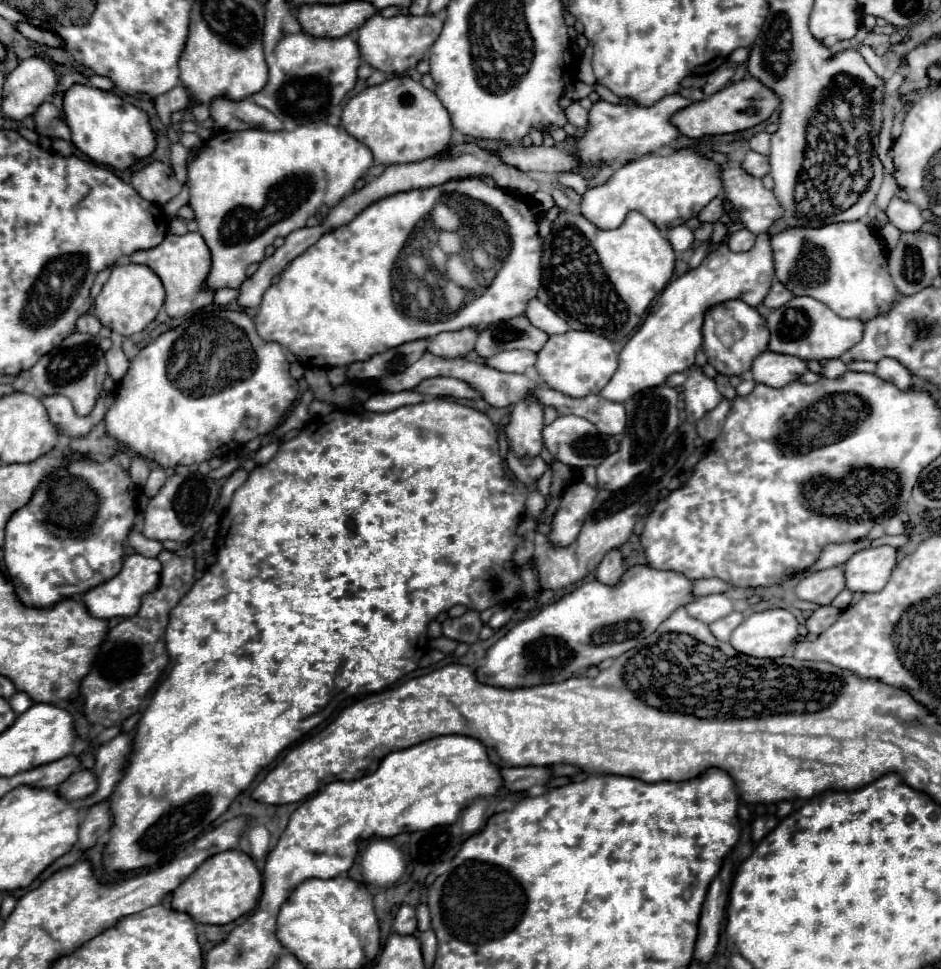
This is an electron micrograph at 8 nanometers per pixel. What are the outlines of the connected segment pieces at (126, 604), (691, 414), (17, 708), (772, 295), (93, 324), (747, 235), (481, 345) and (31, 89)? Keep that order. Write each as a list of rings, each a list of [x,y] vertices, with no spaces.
[[[133,553],[133,555],[129,555],[123,561],[121,571],[113,579],[109,579],[109,581],[93,587],[93,589],[89,589],[83,595],[83,601],[85,601],[87,609],[89,609],[89,613],[93,617],[99,617],[99,619],[133,617],[141,609],[143,595],[147,595],[147,593],[151,593],[151,591],[157,589],[157,585],[159,585],[159,573],[161,573],[159,559],[155,559],[155,557],[143,557],[139,553]]]
[[[701,369],[673,373],[667,377],[665,383],[671,387],[683,387],[683,400],[689,421],[699,421],[707,411],[715,409],[723,399],[723,395],[715,387],[715,381],[705,377]]]
[[[17,691],[13,697],[9,697],[9,703],[11,703],[11,707],[13,707],[13,711],[15,713],[25,713],[31,705],[33,705],[33,701],[29,699],[29,695],[25,695],[23,691]]]
[[[775,281],[775,283],[773,283],[773,287],[771,287],[771,291],[769,291],[769,295],[765,297],[765,301],[763,301],[763,303],[765,303],[769,309],[777,309],[777,307],[785,305],[791,297],[793,297],[793,293],[791,293],[783,283]]]
[[[83,315],[79,321],[77,321],[77,329],[81,331],[81,333],[89,333],[89,335],[99,335],[99,331],[101,331],[101,321],[95,317],[95,315]]]
[[[739,229],[739,231],[733,231],[729,233],[729,239],[727,239],[727,245],[731,251],[749,251],[755,243],[755,235],[747,229]]]
[[[525,315],[517,319],[509,319],[505,323],[497,323],[493,327],[487,327],[479,333],[479,339],[475,343],[475,351],[479,357],[487,359],[501,351],[509,349],[527,349],[527,351],[541,351],[545,341],[549,339],[547,333],[533,327]]]
[[[45,57],[23,59],[5,79],[1,111],[5,117],[21,121],[33,115],[59,87],[59,75]]]

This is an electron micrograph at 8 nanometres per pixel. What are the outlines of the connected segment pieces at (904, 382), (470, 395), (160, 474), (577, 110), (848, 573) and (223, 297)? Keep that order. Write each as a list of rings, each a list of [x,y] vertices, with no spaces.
[[[881,359],[877,363],[877,373],[875,375],[889,381],[889,383],[893,383],[893,385],[897,385],[903,391],[911,389],[911,373],[909,373],[909,369],[905,369],[895,359]]]
[[[449,377],[425,379],[425,383],[419,383],[415,389],[429,397],[453,397],[453,399],[479,399],[481,397],[481,393],[473,389],[469,383],[459,381],[459,379],[449,379]]]
[[[157,467],[157,469],[153,469],[150,472],[150,475],[144,487],[144,493],[149,498],[155,496],[166,481],[167,475],[164,469],[159,468],[160,467]]]
[[[571,103],[571,105],[565,109],[565,113],[567,113],[569,123],[575,125],[577,131],[585,131],[585,129],[587,129],[587,125],[589,125],[589,113],[587,113],[579,103]]]
[[[879,545],[859,551],[845,563],[845,579],[849,591],[873,593],[881,591],[897,565],[897,549],[891,545]]]
[[[217,289],[215,291],[215,303],[217,305],[227,305],[231,301],[235,301],[239,295],[239,289]]]

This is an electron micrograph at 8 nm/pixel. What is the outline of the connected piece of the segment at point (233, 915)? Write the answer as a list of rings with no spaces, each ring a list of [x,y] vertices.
[[[237,849],[217,853],[203,861],[175,891],[171,905],[175,911],[191,915],[197,923],[225,925],[255,909],[261,895],[261,873],[253,859]]]

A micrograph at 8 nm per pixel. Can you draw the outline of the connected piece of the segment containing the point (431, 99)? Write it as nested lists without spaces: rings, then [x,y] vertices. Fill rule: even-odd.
[[[407,75],[391,77],[389,81],[367,87],[347,101],[341,115],[341,127],[367,145],[375,165],[413,163],[445,151],[451,143],[451,121],[435,93]]]

